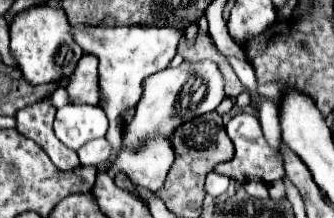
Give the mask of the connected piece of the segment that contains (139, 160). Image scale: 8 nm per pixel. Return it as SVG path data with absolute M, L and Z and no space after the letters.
M183 62L181 66L177 68L167 68L163 72L157 72L153 74L151 78L145 80L145 86L143 86L143 96L137 104L137 112L135 112L135 118L133 122L125 128L123 132L123 146L121 146L121 152L115 160L115 164L111 166L111 172L109 174L117 174L117 172L125 172L133 184L137 186L143 186L151 192L159 190L165 182L165 176L175 160L175 152L171 148L171 142L169 142L169 134L183 122L199 116L199 114L205 114L205 112L213 112L221 100L225 98L225 90L223 88L213 88L213 84L209 84L211 88L207 90L207 94L203 96L203 100L195 106L195 104L189 104L189 106L179 106L179 96L181 96L181 90L183 86L187 84L187 80L195 74L197 70L197 64L195 62Z

